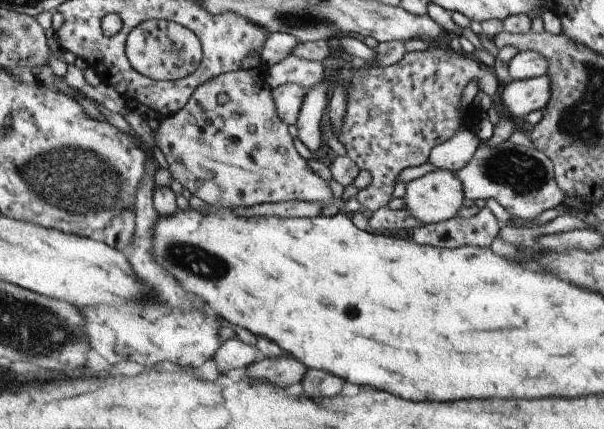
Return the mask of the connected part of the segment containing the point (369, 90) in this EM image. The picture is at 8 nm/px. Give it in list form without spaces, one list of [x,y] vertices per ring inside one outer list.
[[[444,41],[438,42],[430,42],[428,43],[428,47],[425,50],[413,51],[413,52],[404,52],[404,55],[389,66],[378,67],[364,67],[361,68],[356,67],[356,65],[351,65],[351,67],[343,67],[338,74],[337,82],[332,84],[332,87],[337,87],[338,84],[346,84],[347,85],[347,104],[345,105],[344,117],[342,118],[342,125],[339,133],[334,136],[340,143],[342,143],[345,149],[345,155],[348,156],[348,159],[351,159],[357,166],[358,169],[364,169],[364,171],[368,171],[370,174],[370,184],[366,189],[358,191],[355,196],[356,201],[358,201],[360,208],[366,214],[377,210],[379,207],[382,207],[384,204],[387,204],[390,201],[390,194],[392,191],[392,187],[394,185],[394,179],[397,177],[398,173],[402,171],[404,168],[411,168],[412,166],[421,166],[422,164],[427,163],[427,159],[429,158],[430,150],[438,144],[444,143],[447,139],[450,139],[456,132],[460,132],[464,130],[466,127],[472,127],[472,120],[477,119],[478,109],[472,105],[473,101],[467,105],[467,111],[464,113],[462,110],[459,110],[459,106],[461,105],[461,95],[464,86],[478,75],[482,75],[483,68],[480,64],[472,57],[471,54],[466,55],[465,53],[456,53],[451,50]]]

